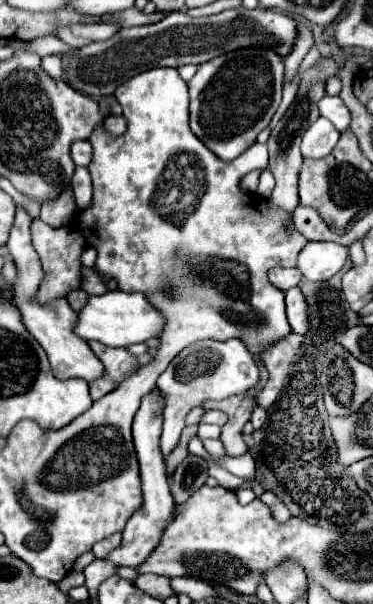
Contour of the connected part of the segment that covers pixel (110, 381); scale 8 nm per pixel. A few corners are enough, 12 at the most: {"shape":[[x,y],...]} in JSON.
{"shape":[[90,342],[106,366],[90,384],[94,400],[112,392],[140,366],[126,348]]}

